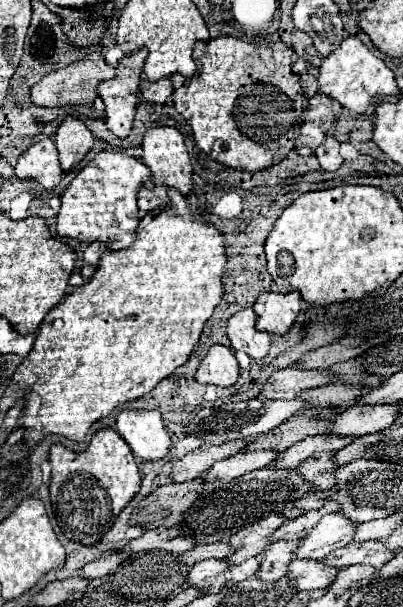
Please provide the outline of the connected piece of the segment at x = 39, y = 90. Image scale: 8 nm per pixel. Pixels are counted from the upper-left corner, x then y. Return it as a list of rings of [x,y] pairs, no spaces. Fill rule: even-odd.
[[[92,52],[84,60],[74,62],[62,70],[56,70],[44,76],[36,86],[32,86],[30,100],[36,106],[44,106],[44,108],[62,108],[62,106],[74,106],[74,104],[92,106],[94,100],[98,98],[98,84],[114,76],[116,76],[116,70],[104,62],[100,52]]]

